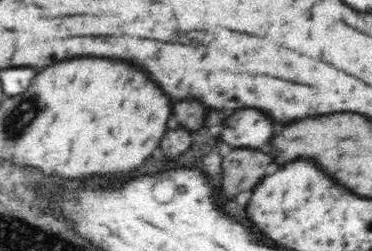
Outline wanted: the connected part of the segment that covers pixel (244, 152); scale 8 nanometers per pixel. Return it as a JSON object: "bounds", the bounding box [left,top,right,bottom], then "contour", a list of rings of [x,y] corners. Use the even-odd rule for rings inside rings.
{"bounds":[220,148,272,201],"contour":[[[234,148],[222,158],[220,195],[228,201],[234,195],[252,189],[272,165],[272,157],[258,148]]]}

